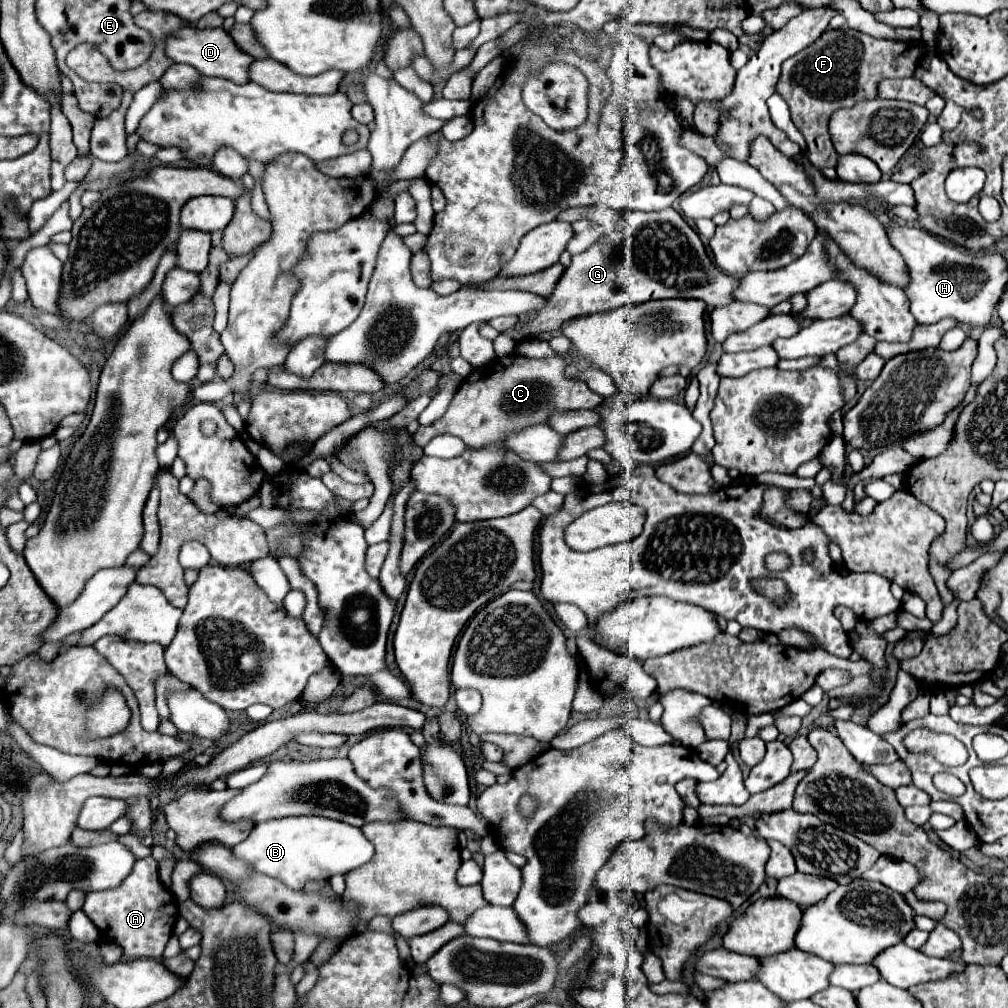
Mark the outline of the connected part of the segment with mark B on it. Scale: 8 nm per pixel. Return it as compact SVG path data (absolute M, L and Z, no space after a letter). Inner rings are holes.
M285 817L263 821L231 851L237 859L249 863L253 871L275 877L295 891L301 891L309 881L327 881L333 875L345 875L373 857L373 845L365 839L359 827L327 817Z

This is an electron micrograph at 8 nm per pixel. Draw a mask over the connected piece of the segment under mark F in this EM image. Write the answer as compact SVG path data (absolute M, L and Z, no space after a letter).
M827 29L813 45L783 63L783 73L775 91L785 99L795 127L807 141L807 157L815 167L837 167L837 151L829 139L829 115L861 99L877 97L877 83L885 77L911 77L925 53L923 41L903 43L875 39L855 29Z

